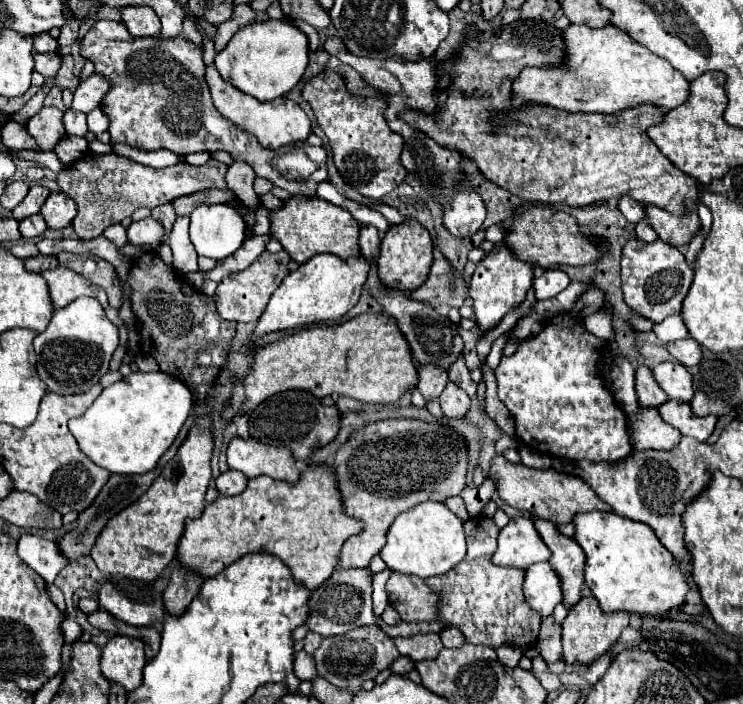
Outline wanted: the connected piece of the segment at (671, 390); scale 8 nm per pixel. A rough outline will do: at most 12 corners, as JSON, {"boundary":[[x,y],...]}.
{"boundary":[[678,362],[652,370],[668,398],[692,400],[692,376]]}

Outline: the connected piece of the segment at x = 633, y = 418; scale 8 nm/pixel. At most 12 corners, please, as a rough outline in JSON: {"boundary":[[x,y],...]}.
{"boundary":[[654,408],[630,414],[634,450],[670,450],[682,434]]}

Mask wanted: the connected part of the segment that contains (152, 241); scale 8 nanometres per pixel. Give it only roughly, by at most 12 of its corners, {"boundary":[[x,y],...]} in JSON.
{"boundary":[[154,218],[132,222],[128,240],[134,246],[158,250],[164,226]]}

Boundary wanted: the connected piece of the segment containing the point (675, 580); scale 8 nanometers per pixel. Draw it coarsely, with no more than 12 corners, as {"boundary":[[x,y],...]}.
{"boundary":[[582,512],[586,584],[606,612],[662,616],[684,568],[650,526]]}

